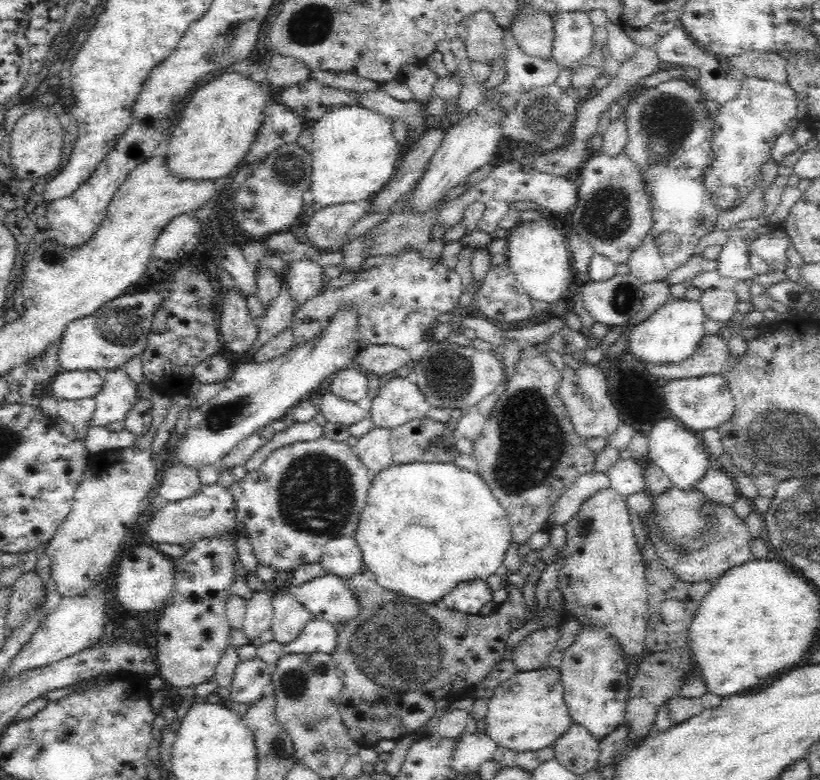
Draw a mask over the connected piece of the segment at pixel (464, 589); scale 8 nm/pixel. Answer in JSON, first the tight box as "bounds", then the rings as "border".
{"bounds":[441,580,493,615],"border":[[[477,580],[458,586],[446,594],[441,602],[452,611],[479,615],[480,609],[493,601],[492,590],[486,581]]]}

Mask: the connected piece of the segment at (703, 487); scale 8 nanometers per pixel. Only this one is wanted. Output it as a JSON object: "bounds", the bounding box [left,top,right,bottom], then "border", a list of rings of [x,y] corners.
{"bounds":[692,467,738,504],"border":[[[706,467],[704,474],[697,478],[692,488],[703,492],[709,499],[724,504],[732,504],[738,496],[734,480],[726,472],[716,468]]]}

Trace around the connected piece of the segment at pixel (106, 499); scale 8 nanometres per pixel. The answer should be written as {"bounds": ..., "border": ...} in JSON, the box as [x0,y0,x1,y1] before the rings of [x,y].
{"bounds":[46,444,166,600],"border":[[[134,444],[123,449],[102,451],[90,455],[89,468],[85,471],[82,482],[76,487],[73,494],[72,510],[49,540],[46,550],[46,554],[52,562],[51,580],[56,583],[56,587],[52,591],[56,592],[56,600],[74,596],[74,594],[86,594],[92,586],[92,579],[98,573],[107,571],[112,560],[123,553],[121,544],[128,526],[139,511],[140,501],[156,484],[156,474],[163,465],[165,452],[166,450],[156,454],[154,448]]]}

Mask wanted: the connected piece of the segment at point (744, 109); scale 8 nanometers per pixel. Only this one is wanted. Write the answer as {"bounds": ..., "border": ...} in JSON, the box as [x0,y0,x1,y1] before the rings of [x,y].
{"bounds":[706,75,801,210],"border":[[[746,75],[739,80],[741,89],[734,101],[729,101],[720,109],[715,120],[716,129],[713,139],[713,150],[715,151],[716,162],[714,169],[707,175],[706,185],[710,191],[714,191],[716,197],[720,197],[722,210],[734,208],[734,200],[752,190],[754,176],[762,162],[771,156],[772,146],[776,143],[778,136],[786,132],[788,124],[798,119],[800,114],[801,95],[792,88],[789,81],[776,81],[776,79],[762,78],[759,75]]]}

